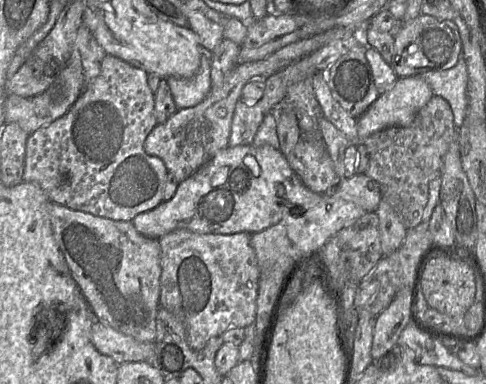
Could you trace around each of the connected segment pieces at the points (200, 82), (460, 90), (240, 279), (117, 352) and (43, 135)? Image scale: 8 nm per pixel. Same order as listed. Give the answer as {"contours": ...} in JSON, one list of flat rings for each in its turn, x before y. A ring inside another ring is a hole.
{"contours":[[[203,48,200,66,194,76,190,78,170,76,167,78,178,110,196,106,206,98,211,89,210,72,210,52]],[[463,48,462,55,453,67,446,70,427,71,420,75,410,77,421,77,430,86,434,96,440,96,449,103,453,112,454,125,458,129,463,123,467,108,466,88,468,82,468,73,467,65,463,56]],[[187,229,174,230,158,239,161,254,161,277,160,277,160,296,159,305,167,309,171,313,179,317,186,331,186,340,188,345,198,351,204,348,208,340,215,336,221,336,225,331,232,328,245,328,256,321,257,315,257,297,260,278,260,269,257,257,253,247,250,244,251,234,247,232,239,232,230,235,222,234,199,234]],[[98,320,91,328,91,342,99,353,112,358,118,365,129,362,149,362,155,357,155,340,154,342,139,342]],[[105,55,99,75,86,83,66,114,29,135,23,181,37,184,56,204,115,221,132,222,138,214,156,208,164,201,168,170,160,158,148,155,144,150,147,136,158,124,154,97,146,71,120,58]]]}

